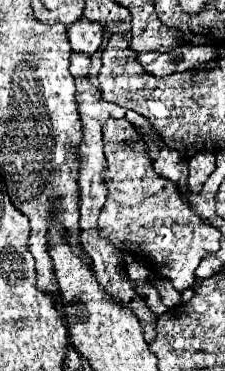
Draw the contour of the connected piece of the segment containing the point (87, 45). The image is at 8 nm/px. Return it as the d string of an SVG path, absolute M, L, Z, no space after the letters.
M81 17L75 23L67 25L67 35L73 51L83 51L87 55L93 55L103 41L103 25Z

